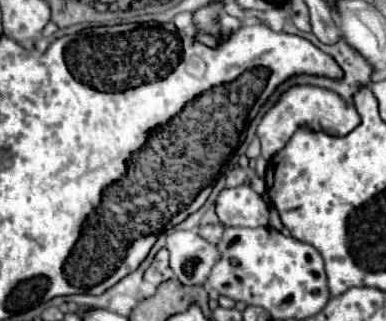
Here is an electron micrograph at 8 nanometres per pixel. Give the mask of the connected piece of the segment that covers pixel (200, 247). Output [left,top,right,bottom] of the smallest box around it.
[167,230,219,284]

